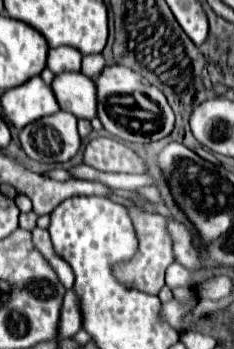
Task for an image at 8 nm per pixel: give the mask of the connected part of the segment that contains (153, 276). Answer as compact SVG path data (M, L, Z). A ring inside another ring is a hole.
M135 207L129 209L129 215L134 224L138 244L136 256L128 262L120 262L114 268L114 276L126 286L126 288L136 288L146 294L158 294L160 288L164 286L164 270L168 264L174 262L172 256L172 242L168 238L168 232L164 230L164 224L168 223L168 217L160 214L148 214L137 210Z

